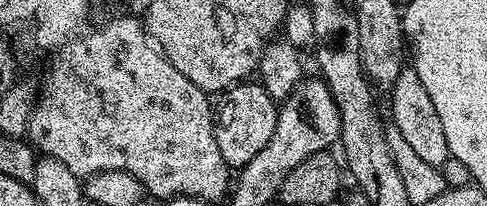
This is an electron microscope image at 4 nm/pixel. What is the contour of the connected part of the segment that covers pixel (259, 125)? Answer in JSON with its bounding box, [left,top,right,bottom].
[214,80,279,168]

